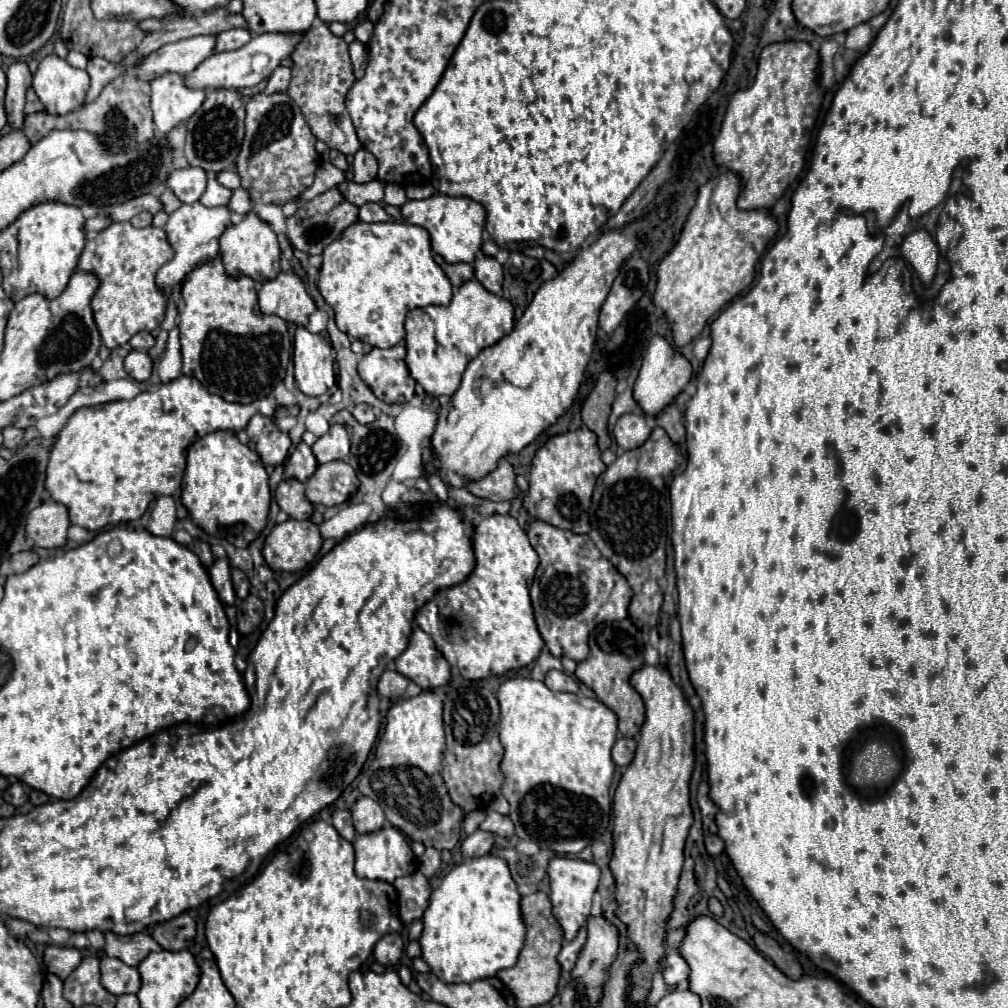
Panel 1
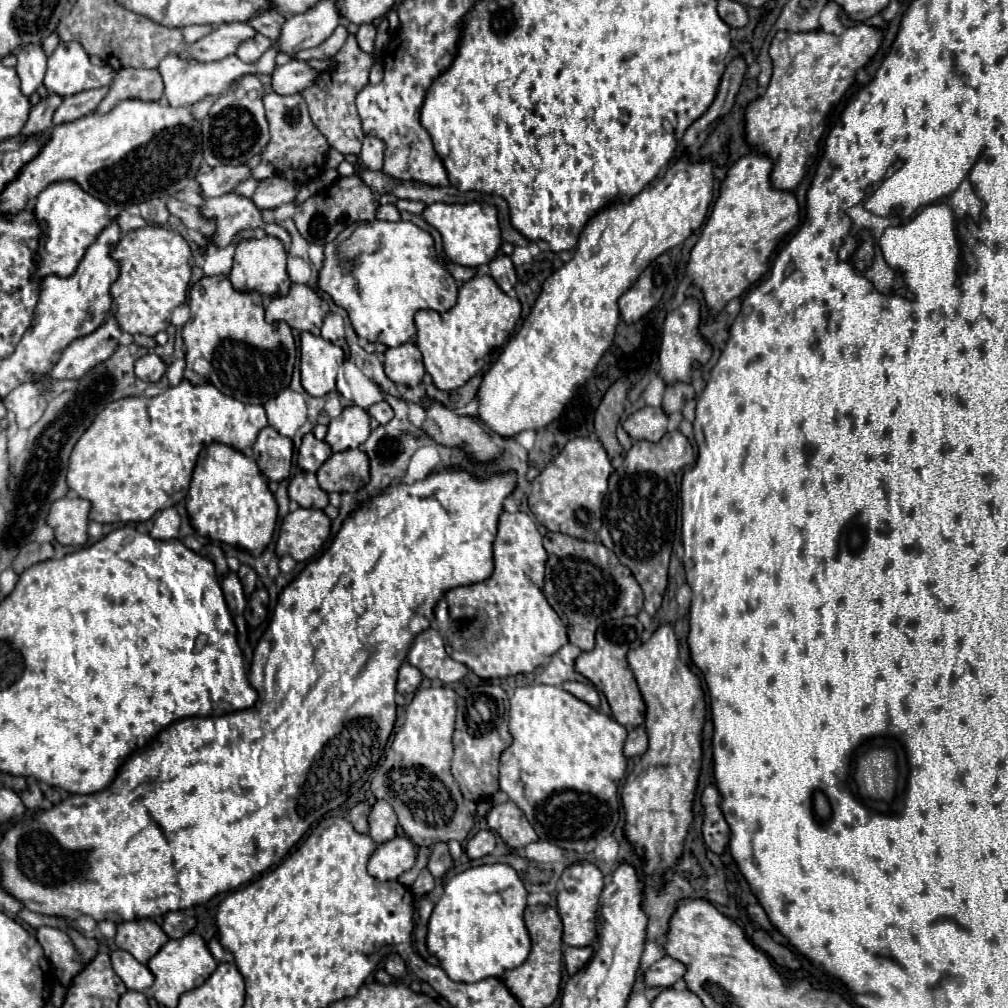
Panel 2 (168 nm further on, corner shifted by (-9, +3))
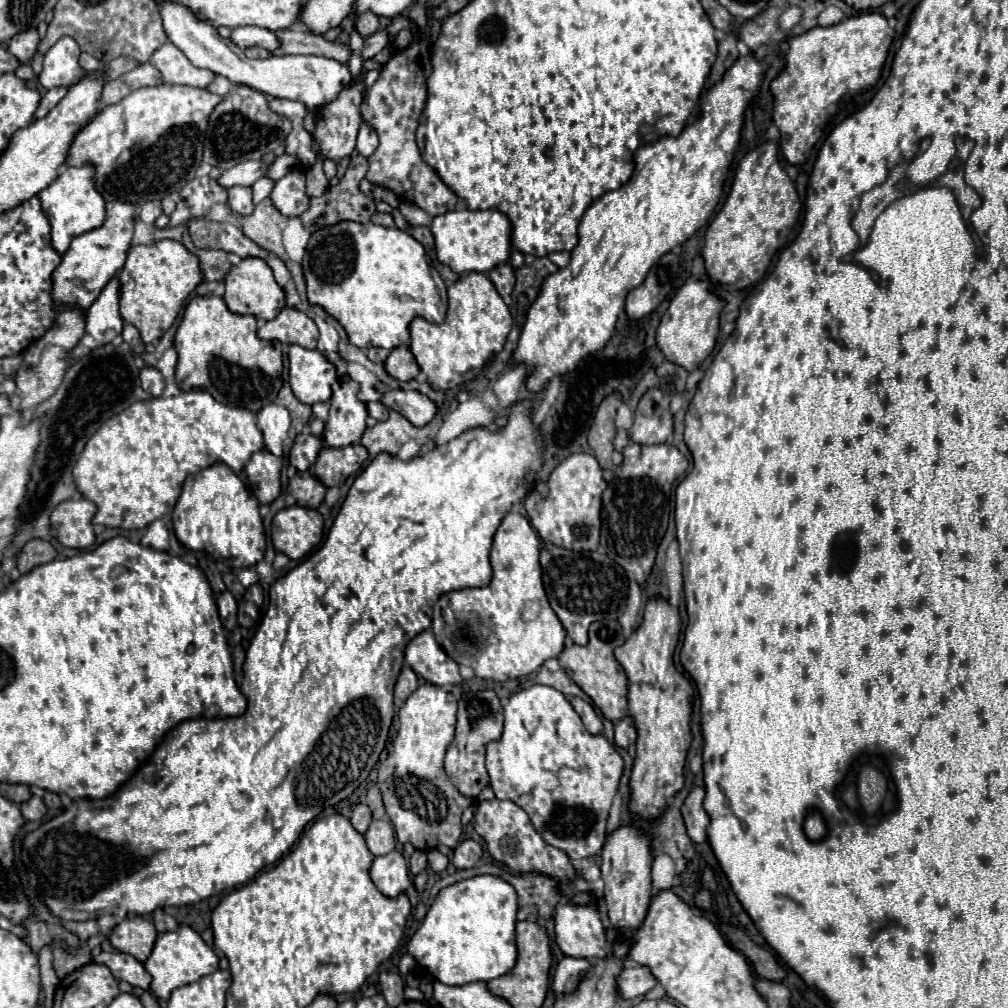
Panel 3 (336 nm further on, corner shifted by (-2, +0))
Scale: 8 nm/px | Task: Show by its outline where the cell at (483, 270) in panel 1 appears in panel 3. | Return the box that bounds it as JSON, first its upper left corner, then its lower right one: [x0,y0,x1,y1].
[488,263,514,297]

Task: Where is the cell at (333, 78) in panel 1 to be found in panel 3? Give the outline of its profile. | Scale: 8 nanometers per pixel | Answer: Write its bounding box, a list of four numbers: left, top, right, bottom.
[314,79,366,163]

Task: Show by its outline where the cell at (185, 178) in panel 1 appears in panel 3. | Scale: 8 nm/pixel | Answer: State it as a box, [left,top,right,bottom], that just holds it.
[216,161,268,187]

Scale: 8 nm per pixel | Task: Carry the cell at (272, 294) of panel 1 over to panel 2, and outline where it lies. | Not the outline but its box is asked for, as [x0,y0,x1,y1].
[265,284,325,336]

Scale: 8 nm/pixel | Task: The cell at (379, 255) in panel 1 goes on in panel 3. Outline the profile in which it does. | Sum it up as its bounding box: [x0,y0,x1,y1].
[306,223,448,349]

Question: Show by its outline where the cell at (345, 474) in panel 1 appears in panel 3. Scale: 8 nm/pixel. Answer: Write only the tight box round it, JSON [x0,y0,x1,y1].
[314,443,368,487]

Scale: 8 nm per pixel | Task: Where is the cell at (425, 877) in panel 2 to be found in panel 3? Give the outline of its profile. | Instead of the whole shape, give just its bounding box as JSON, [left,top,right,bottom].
[410,851,426,875]

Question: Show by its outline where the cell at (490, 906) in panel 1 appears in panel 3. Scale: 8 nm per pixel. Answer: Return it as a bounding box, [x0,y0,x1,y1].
[408,875,516,985]

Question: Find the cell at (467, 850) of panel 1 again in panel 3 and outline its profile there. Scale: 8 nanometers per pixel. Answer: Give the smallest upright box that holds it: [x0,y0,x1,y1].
[452,839,482,869]

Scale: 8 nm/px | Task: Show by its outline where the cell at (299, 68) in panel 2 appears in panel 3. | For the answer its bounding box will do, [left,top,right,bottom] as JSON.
[160,3,352,111]

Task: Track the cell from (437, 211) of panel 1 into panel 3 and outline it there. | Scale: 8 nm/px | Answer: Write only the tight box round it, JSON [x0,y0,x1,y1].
[430,209,510,273]

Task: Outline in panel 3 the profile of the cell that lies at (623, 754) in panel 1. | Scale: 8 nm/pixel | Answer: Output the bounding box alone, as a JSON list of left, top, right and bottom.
[614,717,636,749]

